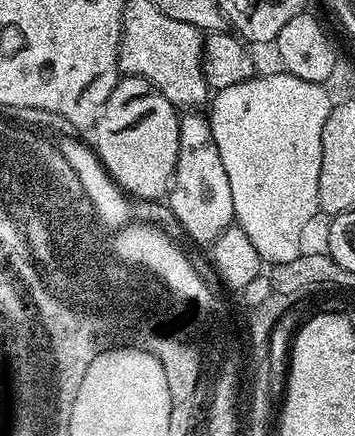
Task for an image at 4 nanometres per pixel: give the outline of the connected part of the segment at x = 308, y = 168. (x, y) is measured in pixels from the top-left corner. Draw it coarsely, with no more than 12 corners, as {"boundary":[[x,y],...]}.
{"boundary":[[277,70],[217,91],[235,223],[298,258],[320,208],[324,84]]}

